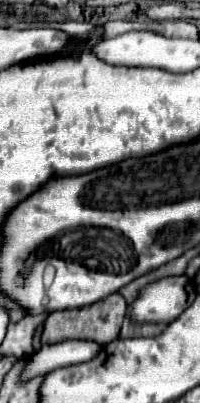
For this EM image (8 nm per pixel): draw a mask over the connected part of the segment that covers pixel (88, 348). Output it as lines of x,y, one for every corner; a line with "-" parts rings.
65,340
59,344
42,345
39,352
33,353
26,360
27,366
21,374
21,380
30,380
31,376
71,364
81,364
85,360
89,362
97,356
97,352
99,346
95,342
83,342
83,340

